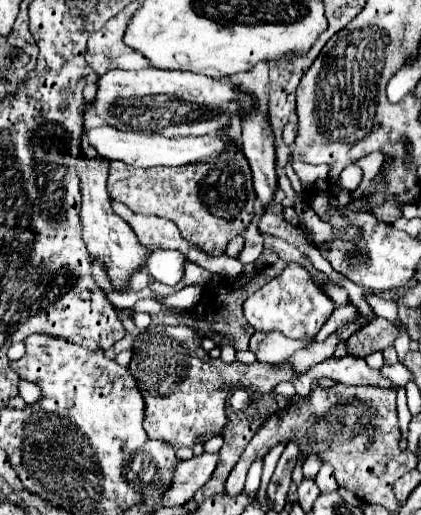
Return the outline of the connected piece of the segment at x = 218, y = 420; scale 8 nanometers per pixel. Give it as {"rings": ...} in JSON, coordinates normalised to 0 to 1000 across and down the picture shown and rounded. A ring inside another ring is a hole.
{"rings":[[[373,633],[349,637],[330,649],[330,656],[316,668],[316,695],[306,707],[306,722],[316,726],[325,753],[344,777],[344,839],[359,850],[378,850],[406,866],[463,866],[468,854],[501,854],[506,847],[530,843],[530,831],[539,827],[534,808],[534,784],[544,765],[572,750],[596,753],[601,765],[625,769],[653,753],[658,742],[682,738],[705,753],[710,769],[729,769],[739,742],[762,734],[791,734],[810,746],[853,746],[853,750],[905,750],[905,753],[933,753],[943,757],[943,746],[933,746],[919,730],[910,730],[900,718],[881,718],[862,695],[819,691],[819,695],[786,695],[762,707],[748,707],[724,730],[696,730],[686,715],[653,711],[639,715],[639,707],[601,703],[553,703],[534,707],[520,695],[506,699],[496,687],[473,672],[473,652],[444,637],[444,633]]]}

